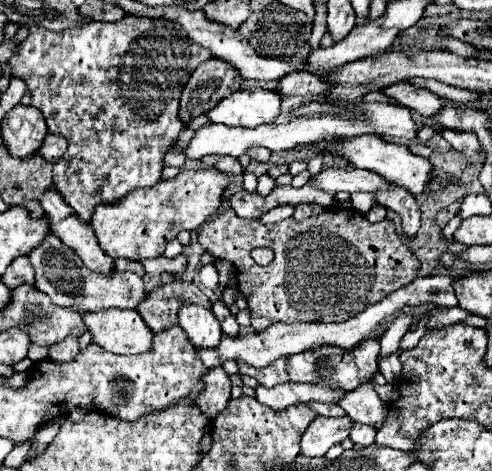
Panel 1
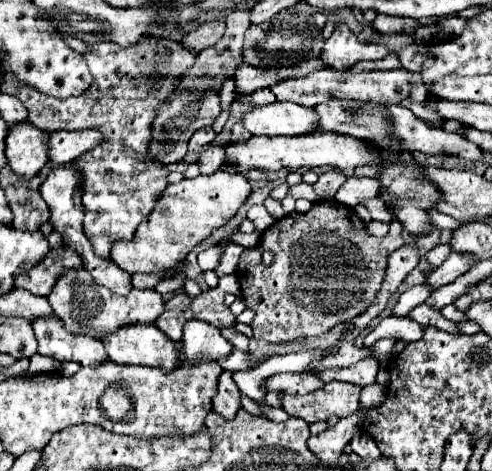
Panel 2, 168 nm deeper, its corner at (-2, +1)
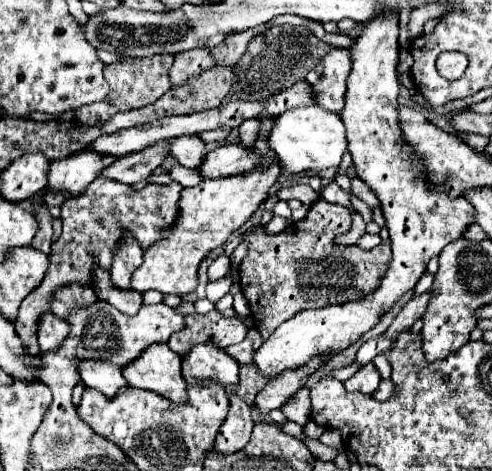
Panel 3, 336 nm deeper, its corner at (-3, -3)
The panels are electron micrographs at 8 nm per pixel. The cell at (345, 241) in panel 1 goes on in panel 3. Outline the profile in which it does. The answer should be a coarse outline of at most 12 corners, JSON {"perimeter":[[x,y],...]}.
{"perimeter":[[323,198],[247,236],[239,284],[267,340],[299,310],[377,288],[391,242],[335,246],[351,212]]}

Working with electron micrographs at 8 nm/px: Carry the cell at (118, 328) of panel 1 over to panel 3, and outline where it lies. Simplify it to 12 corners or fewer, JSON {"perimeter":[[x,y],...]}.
{"perimeter":[[149,346],[123,368],[133,388],[187,404],[181,356]]}

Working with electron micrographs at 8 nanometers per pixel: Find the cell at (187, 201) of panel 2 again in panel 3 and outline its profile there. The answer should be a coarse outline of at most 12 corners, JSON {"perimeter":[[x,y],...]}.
{"perimeter":[[261,120],[269,166],[181,192],[167,238],[133,272],[137,292],[187,296],[201,260],[239,230],[281,174]]}

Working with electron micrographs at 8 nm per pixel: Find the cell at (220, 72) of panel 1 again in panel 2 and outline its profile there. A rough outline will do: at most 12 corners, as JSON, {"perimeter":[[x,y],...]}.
{"perimeter":[[176,90],[158,108],[150,156],[178,162],[220,114],[220,94]]}

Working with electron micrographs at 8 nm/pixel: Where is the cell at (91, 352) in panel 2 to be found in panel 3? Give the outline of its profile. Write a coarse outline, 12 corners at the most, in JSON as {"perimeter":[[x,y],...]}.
{"perimeter":[[79,362],[87,388],[115,396],[127,386],[111,362]]}

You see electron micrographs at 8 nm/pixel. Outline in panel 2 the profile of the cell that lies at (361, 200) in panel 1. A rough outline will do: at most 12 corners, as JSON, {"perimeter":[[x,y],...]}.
{"perimeter":[[428,210],[428,218],[436,228],[456,230],[458,220]]}

